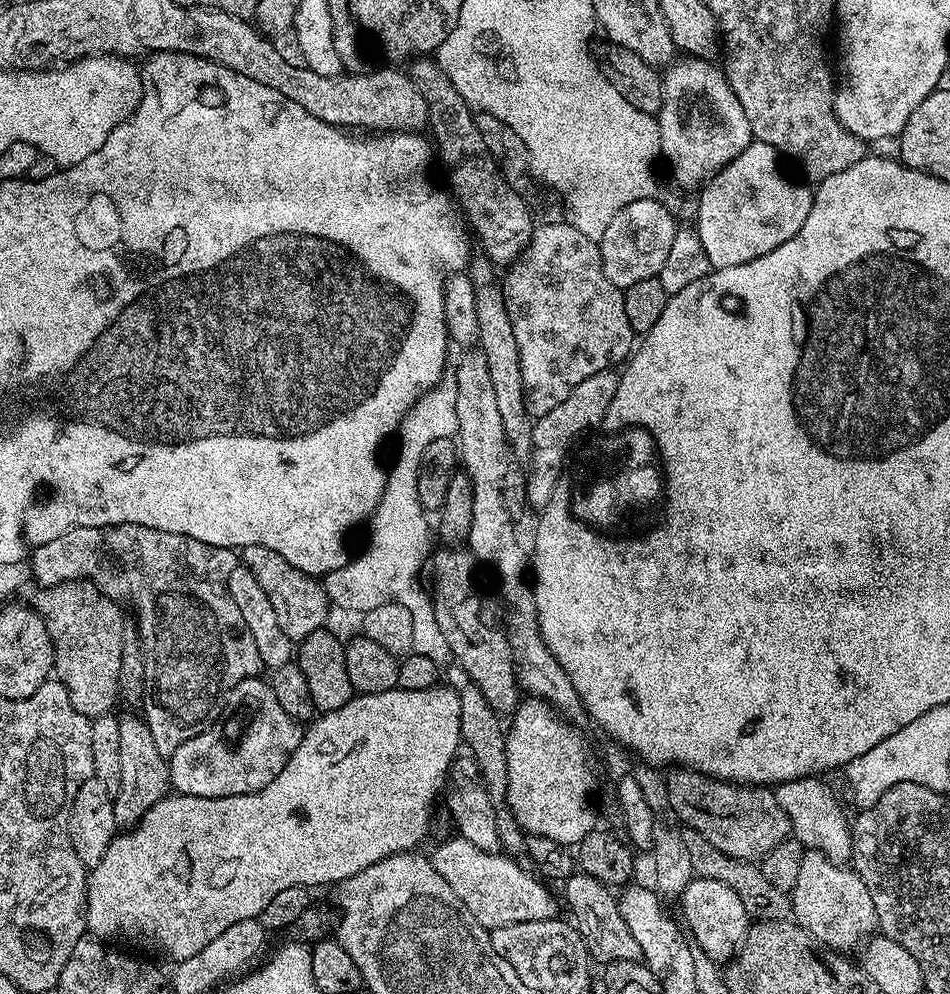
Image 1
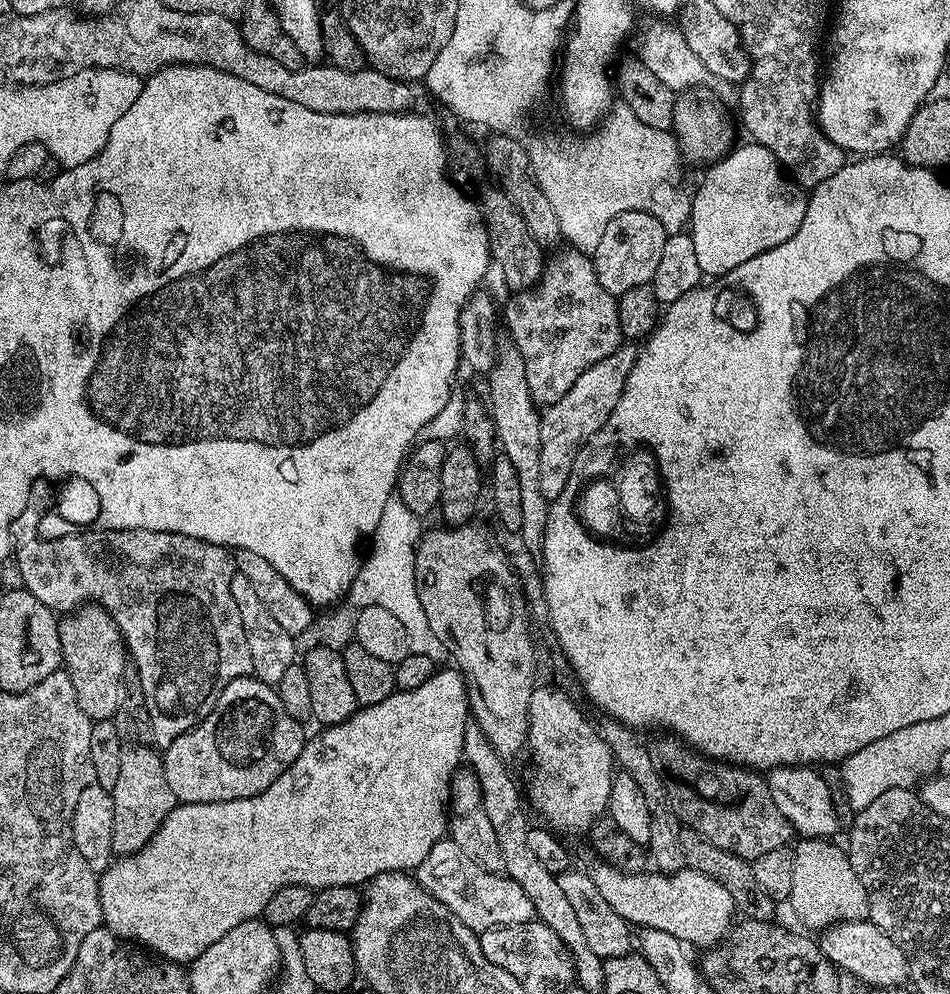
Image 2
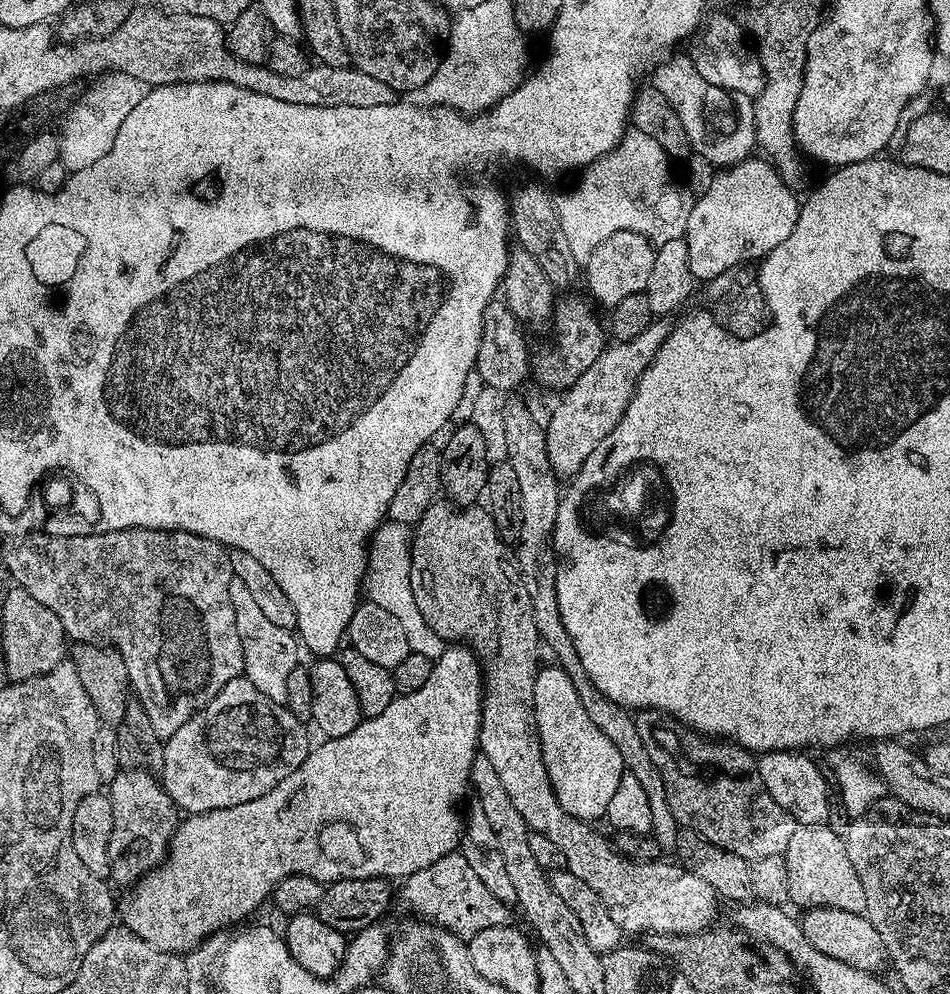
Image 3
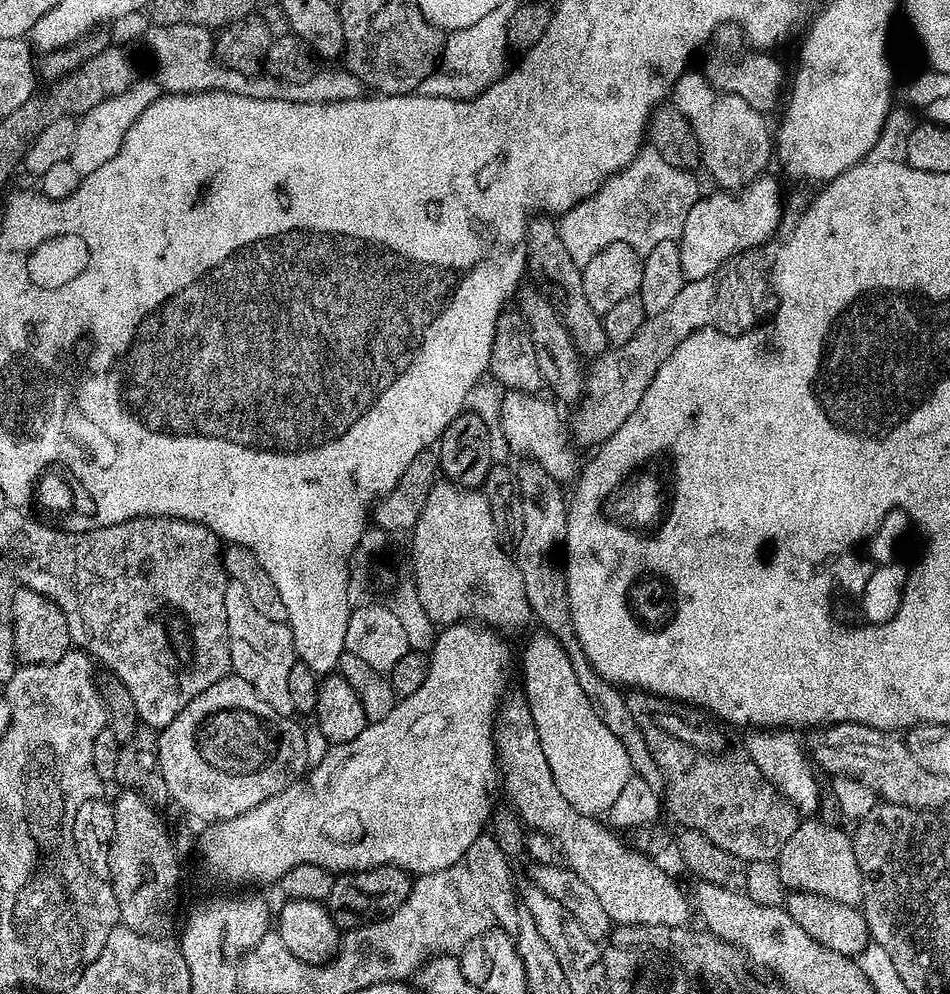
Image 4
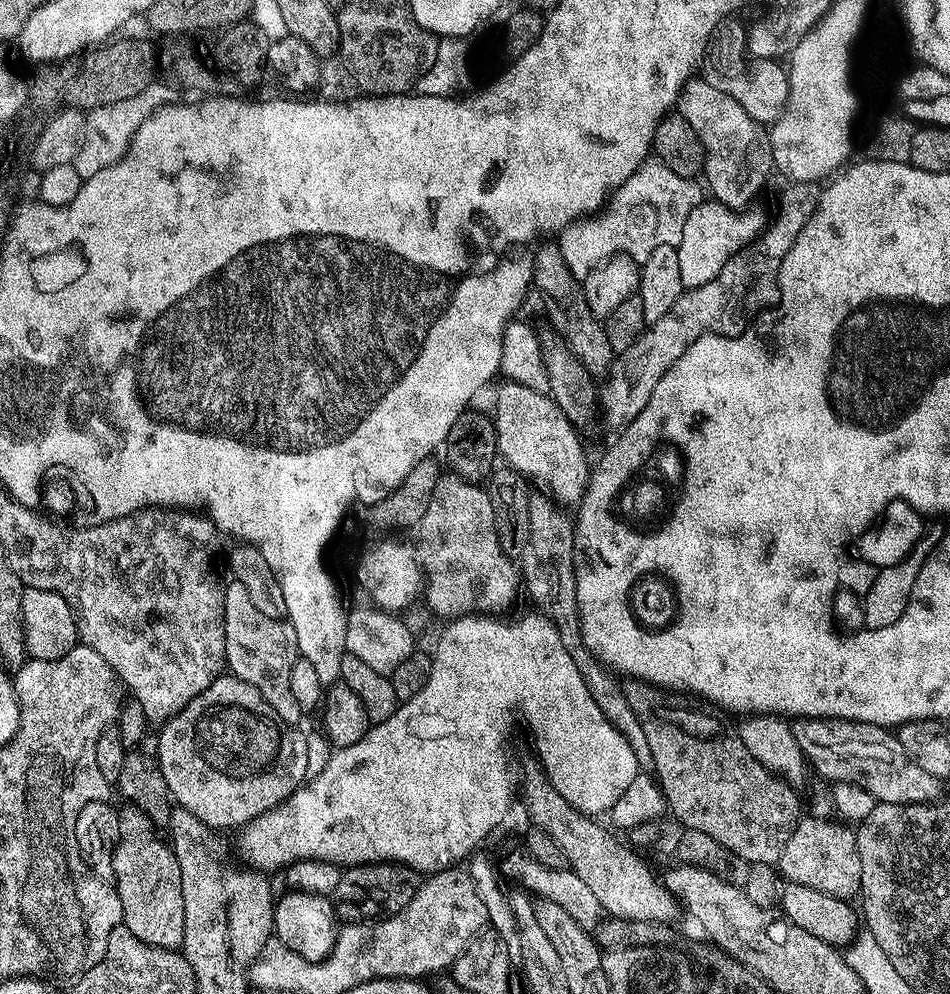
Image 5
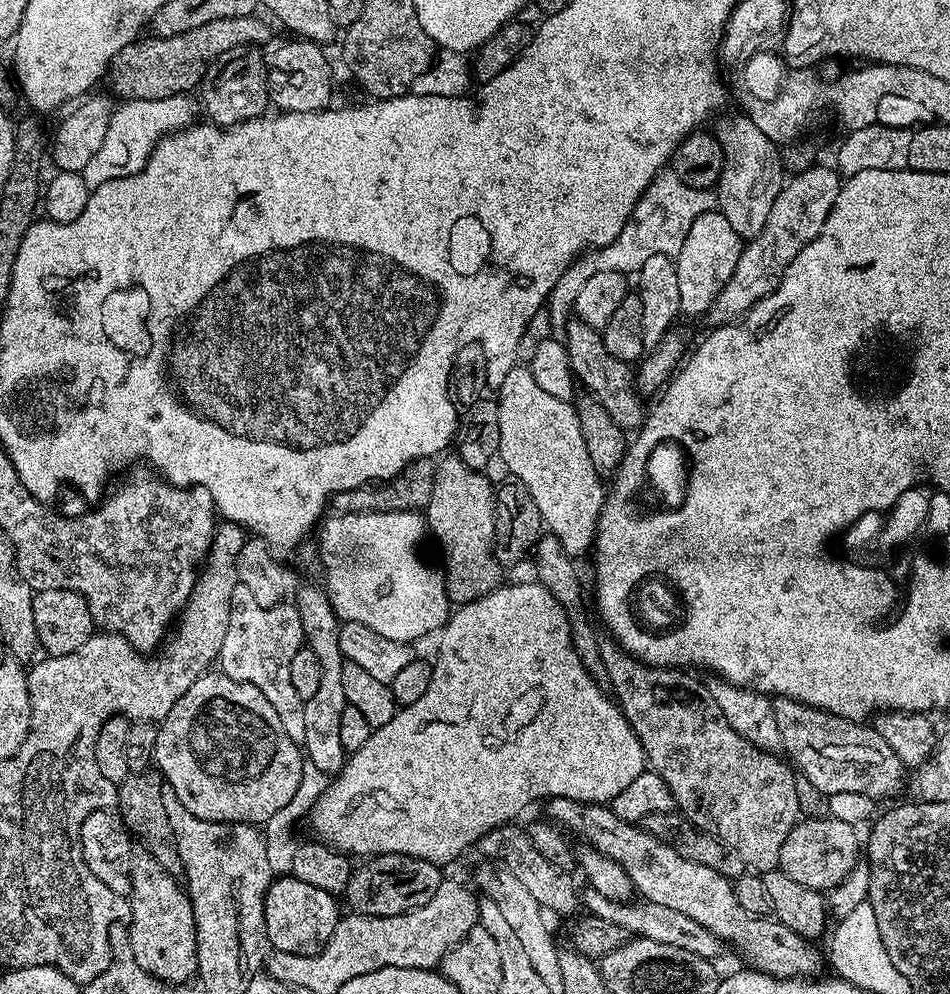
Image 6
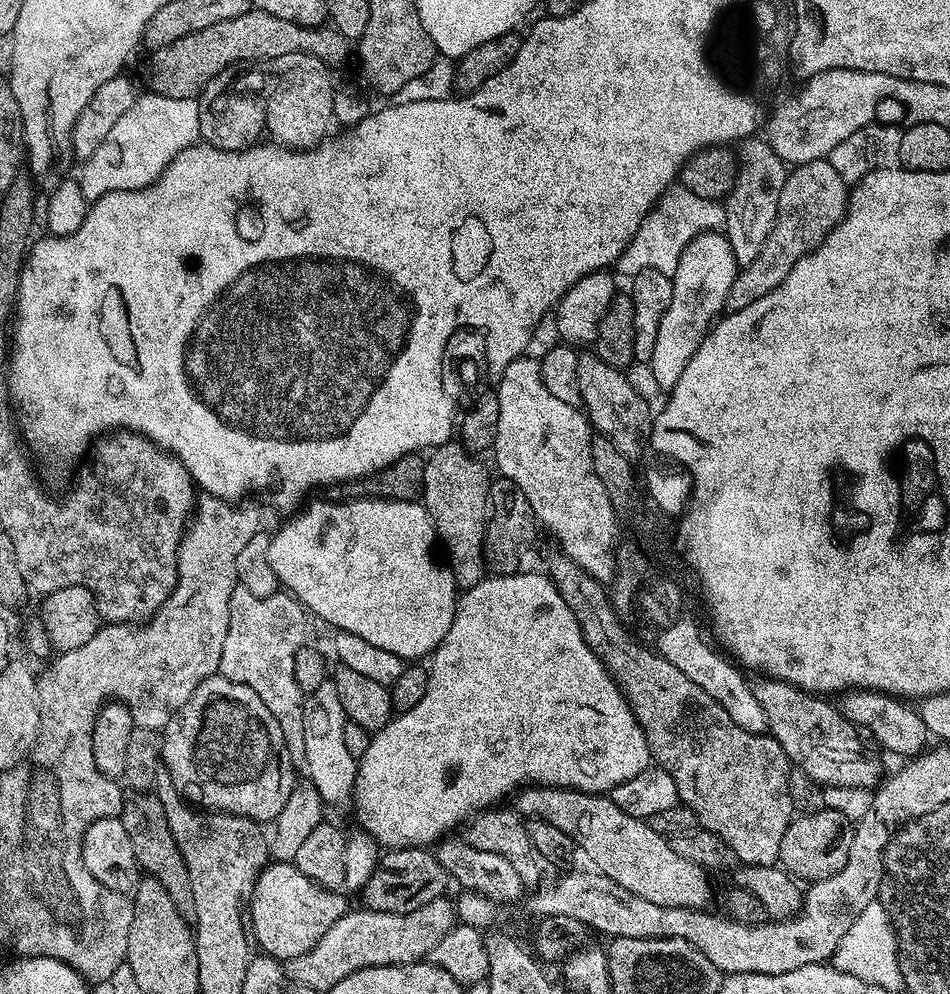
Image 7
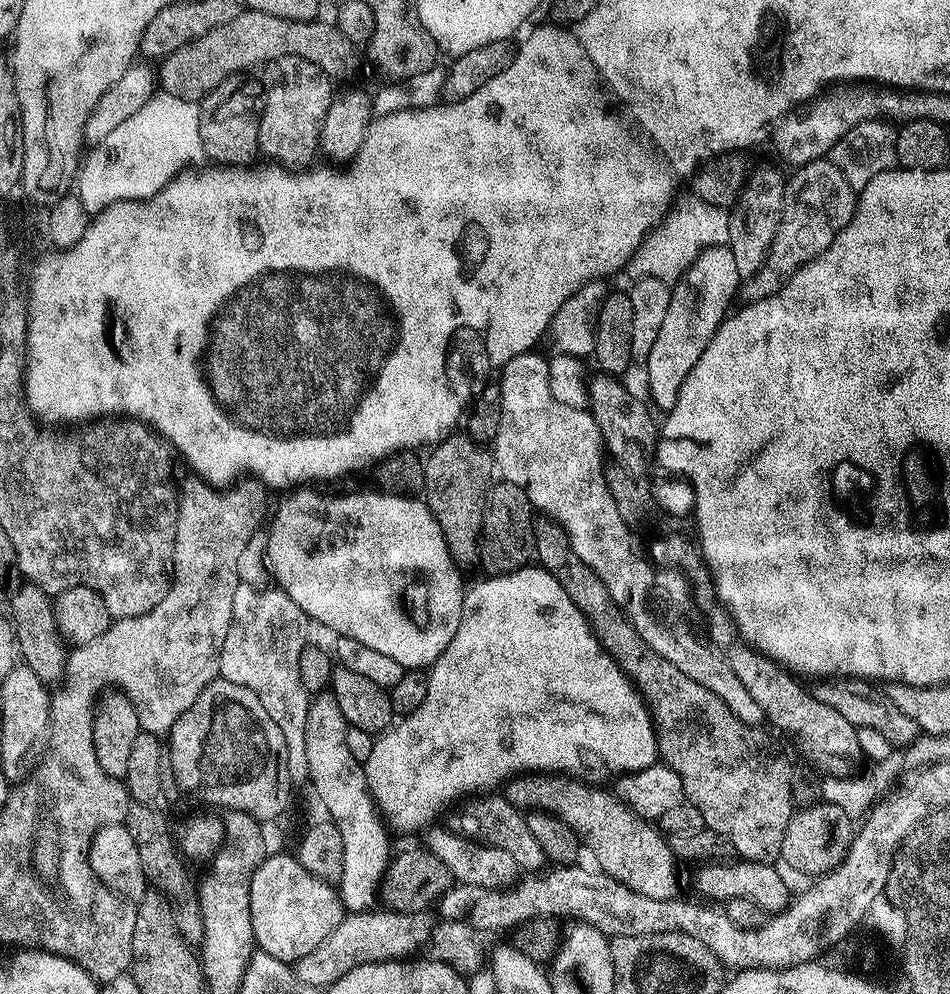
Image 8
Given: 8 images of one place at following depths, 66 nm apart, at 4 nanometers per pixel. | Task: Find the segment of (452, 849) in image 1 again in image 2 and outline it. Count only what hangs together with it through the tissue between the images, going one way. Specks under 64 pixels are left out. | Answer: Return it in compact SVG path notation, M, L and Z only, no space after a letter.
M451 838L437 842L434 850L430 850L430 854L414 870L414 878L432 894L434 899L442 902L460 921L466 926L470 926L478 934L485 932L487 928L525 924L536 914L530 898L526 898L526 890L522 890L522 886L518 886L518 882L514 882L506 874L500 875L483 869L478 862L471 861L469 855Z

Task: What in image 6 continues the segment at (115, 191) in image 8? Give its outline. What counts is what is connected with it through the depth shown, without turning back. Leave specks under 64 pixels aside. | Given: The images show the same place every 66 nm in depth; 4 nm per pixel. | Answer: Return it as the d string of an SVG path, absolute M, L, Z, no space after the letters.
M191 95L171 96L157 100L123 101L124 117L115 121L109 131L106 143L100 147L95 160L85 166L82 173L89 189L102 186L102 182L110 182L114 178L126 178L138 174L146 166L150 154L156 148L156 142L170 132L179 132L188 127L198 116L198 104L192 101Z

